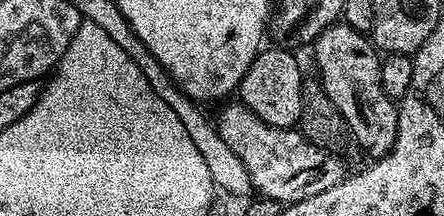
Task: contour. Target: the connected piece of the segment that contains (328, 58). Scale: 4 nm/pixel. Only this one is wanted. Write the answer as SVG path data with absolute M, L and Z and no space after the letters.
M335 22L314 40L312 50L322 71L322 88L350 127L353 143L358 148L362 147L370 158L387 156L398 133L398 104L384 94L384 86L380 82L382 62L373 43L349 24Z

